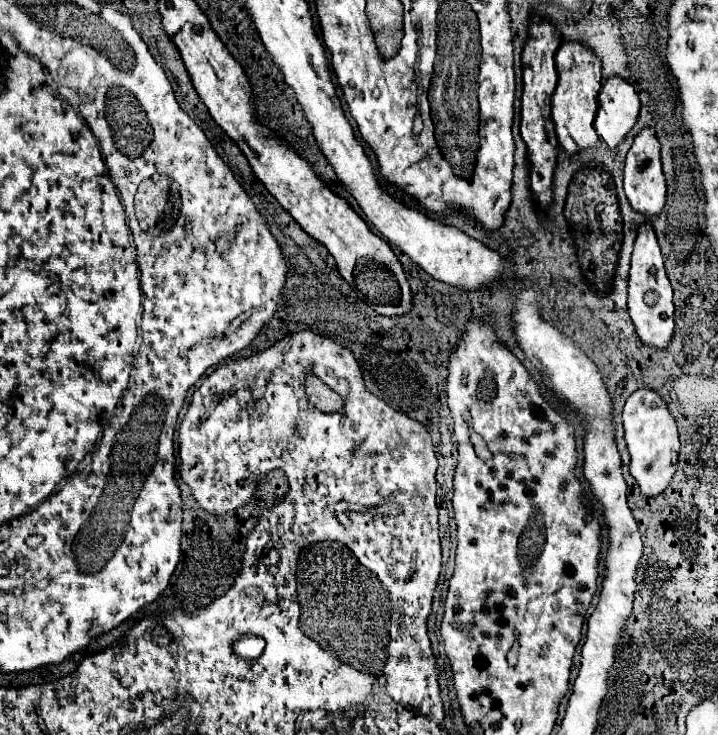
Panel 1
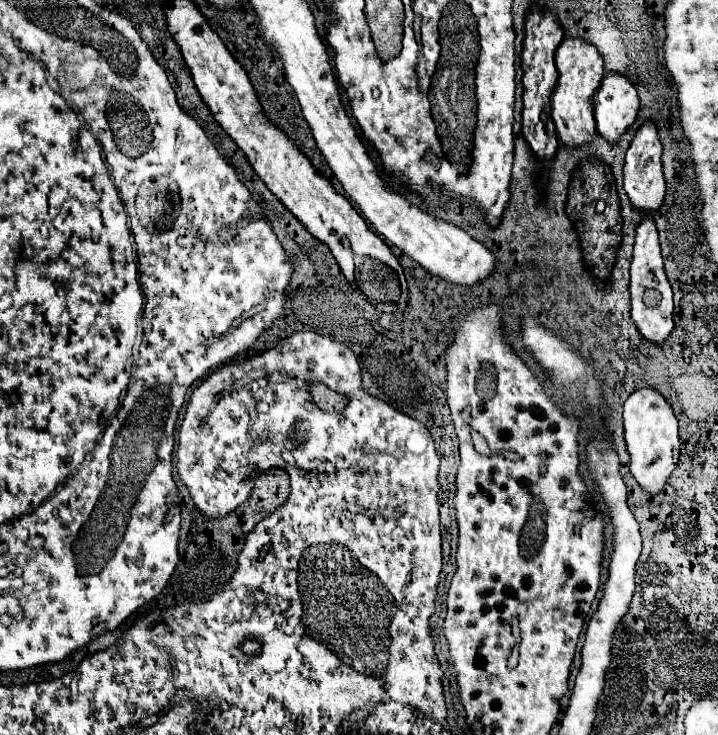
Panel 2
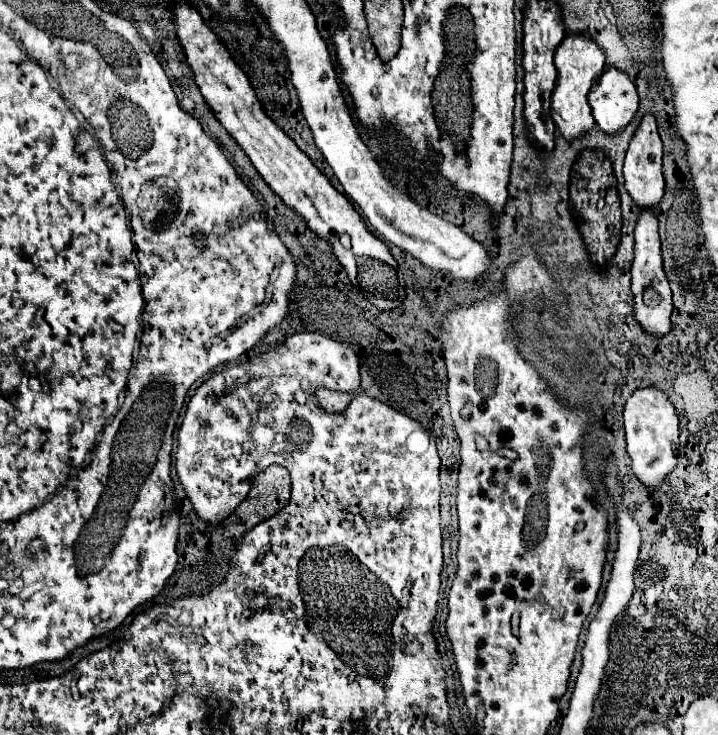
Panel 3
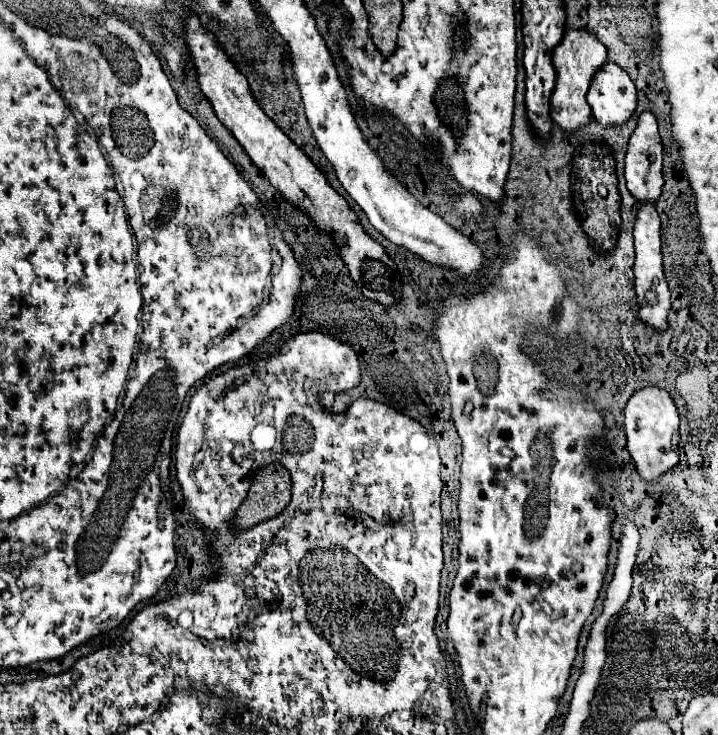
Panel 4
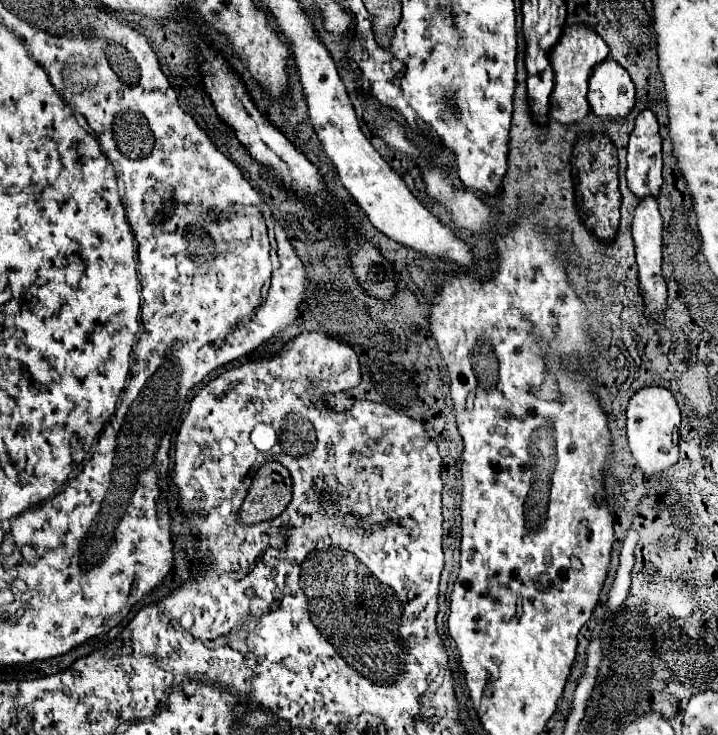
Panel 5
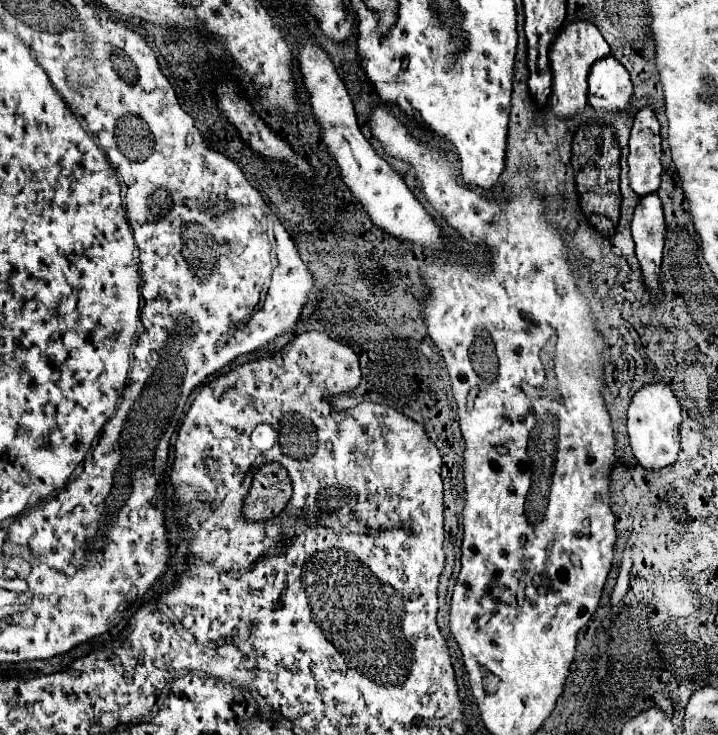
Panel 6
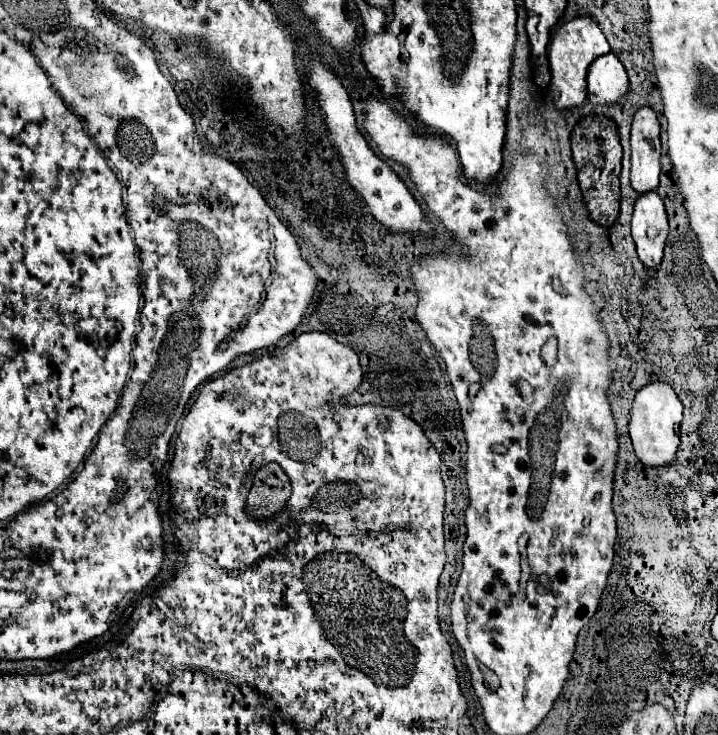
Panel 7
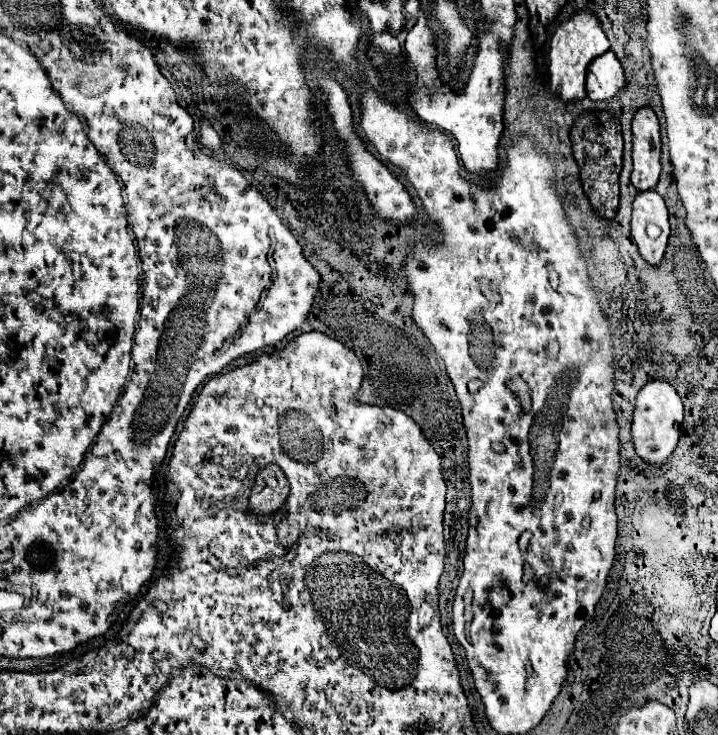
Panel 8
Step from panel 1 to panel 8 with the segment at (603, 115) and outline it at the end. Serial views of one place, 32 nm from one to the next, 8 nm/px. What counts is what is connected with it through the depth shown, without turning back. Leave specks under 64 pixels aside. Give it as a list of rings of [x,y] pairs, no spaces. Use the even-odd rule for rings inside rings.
[[[612,50],[596,58],[586,74],[586,94],[594,102],[612,100],[620,90],[626,88],[626,76],[620,60]]]

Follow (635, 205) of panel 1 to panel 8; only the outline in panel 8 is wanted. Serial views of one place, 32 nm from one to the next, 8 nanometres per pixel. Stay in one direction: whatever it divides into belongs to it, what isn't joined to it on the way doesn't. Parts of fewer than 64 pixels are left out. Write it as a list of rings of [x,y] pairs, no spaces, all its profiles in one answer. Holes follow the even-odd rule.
[[[644,106],[632,120],[632,184],[638,192],[654,190],[660,176],[660,124],[652,108]]]

